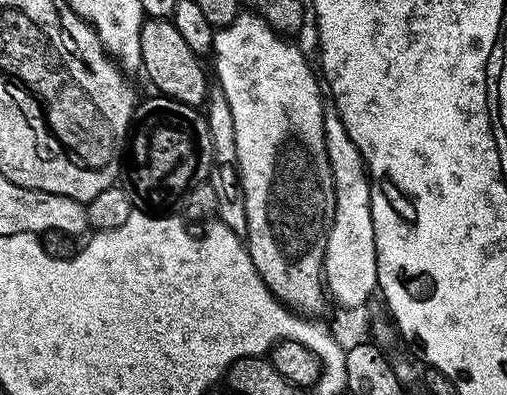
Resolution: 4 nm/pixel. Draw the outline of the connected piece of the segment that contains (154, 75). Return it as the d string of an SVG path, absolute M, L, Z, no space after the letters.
M146 18L145 23L143 26L141 26L141 32L139 33L139 49L141 50L141 66L143 68L143 75L146 75L147 78L150 79L151 82L153 82L153 91L160 93L162 95L166 95L169 99L174 99L175 101L179 101L183 105L191 105L192 107L196 107L198 109L204 108L205 98L209 95L209 79L211 83L211 75L209 72L209 75L207 72L205 72L205 67L203 64L201 64L201 59L199 56L196 55L195 52L193 52L193 47L191 44L189 44L189 39L187 36L184 35L183 32L180 31L179 28L176 27L175 24L173 24L174 20L172 18L168 19L151 19Z

